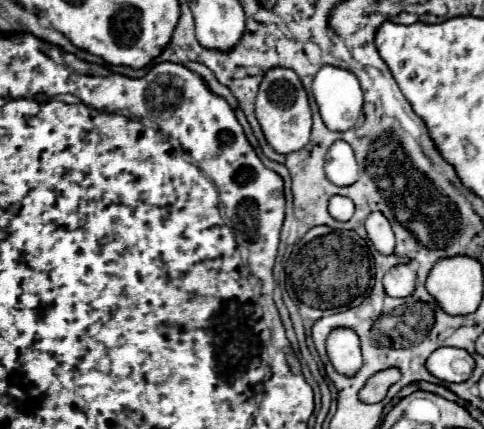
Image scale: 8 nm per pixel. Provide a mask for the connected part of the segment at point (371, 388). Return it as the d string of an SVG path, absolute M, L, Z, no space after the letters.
M388 368L384 372L378 372L376 376L372 376L368 380L368 384L360 390L360 400L366 402L366 404L374 404L374 402L380 402L388 388L392 384L396 384L400 380L400 370L398 368Z

